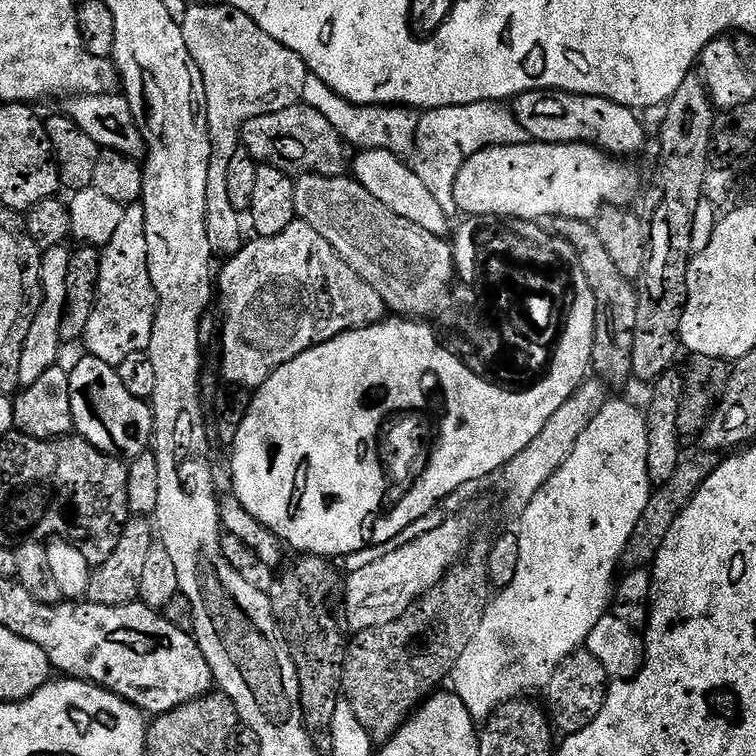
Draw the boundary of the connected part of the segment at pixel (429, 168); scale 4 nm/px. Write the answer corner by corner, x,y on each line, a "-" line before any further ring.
483,100
466,106
429,108
416,121
416,140
412,143
410,163
414,174
418,174
418,178
422,178
426,190
430,190
430,194
434,196
434,202
438,202
438,206
442,206
445,212
452,214
457,211
454,202
454,182
458,170
462,170
462,166
468,160
468,157
473,156
475,152
482,148
518,146
519,144
529,143
529,140
526,130
522,130
522,126
513,114
511,107
500,102

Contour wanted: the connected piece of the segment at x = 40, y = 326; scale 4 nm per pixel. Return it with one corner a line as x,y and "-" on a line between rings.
67,247
43,249
40,258
40,283
38,307
32,317
32,325
26,334
26,342
20,351
20,361
16,367
15,375
20,376
21,385
27,386
38,382
46,370
57,367
60,356
60,327
64,317
64,303
66,302
66,274
69,273
72,252

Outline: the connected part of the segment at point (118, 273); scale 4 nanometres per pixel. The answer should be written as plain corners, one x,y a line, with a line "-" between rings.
137,202
123,209
124,217
114,224
114,238
103,245
100,253
100,277
96,283
96,306
82,337
83,351
87,355
98,358
102,362
119,366
130,354
144,352
150,342
150,334
154,330
156,317
156,291
150,282
148,269
148,251
146,250
146,234
144,233
144,206

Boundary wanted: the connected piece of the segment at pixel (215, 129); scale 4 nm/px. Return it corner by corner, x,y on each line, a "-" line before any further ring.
223,2
194,5
182,16
180,29
186,40
186,50
200,71
208,141
212,144
206,188
207,242
215,255
232,256
244,242
242,218
230,202
226,188
230,158
238,150
238,133
247,120
301,103
310,73
304,59
294,54
294,50
270,38
270,34
266,34
266,30
258,27
250,17
237,8
227,8

